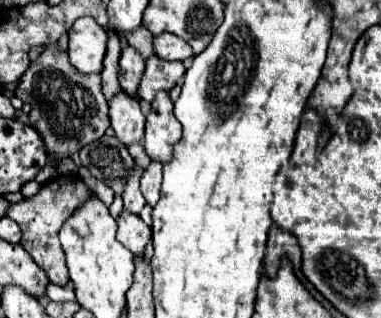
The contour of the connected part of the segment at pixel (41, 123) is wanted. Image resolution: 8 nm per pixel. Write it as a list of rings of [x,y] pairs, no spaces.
[[[56,44],[46,46],[44,54],[34,60],[20,78],[16,96],[32,106],[30,122],[46,144],[46,152],[52,160],[68,158],[80,150],[82,144],[94,142],[104,136],[110,126],[108,102],[102,94],[100,74],[80,74],[68,60],[66,52],[60,52]]]

